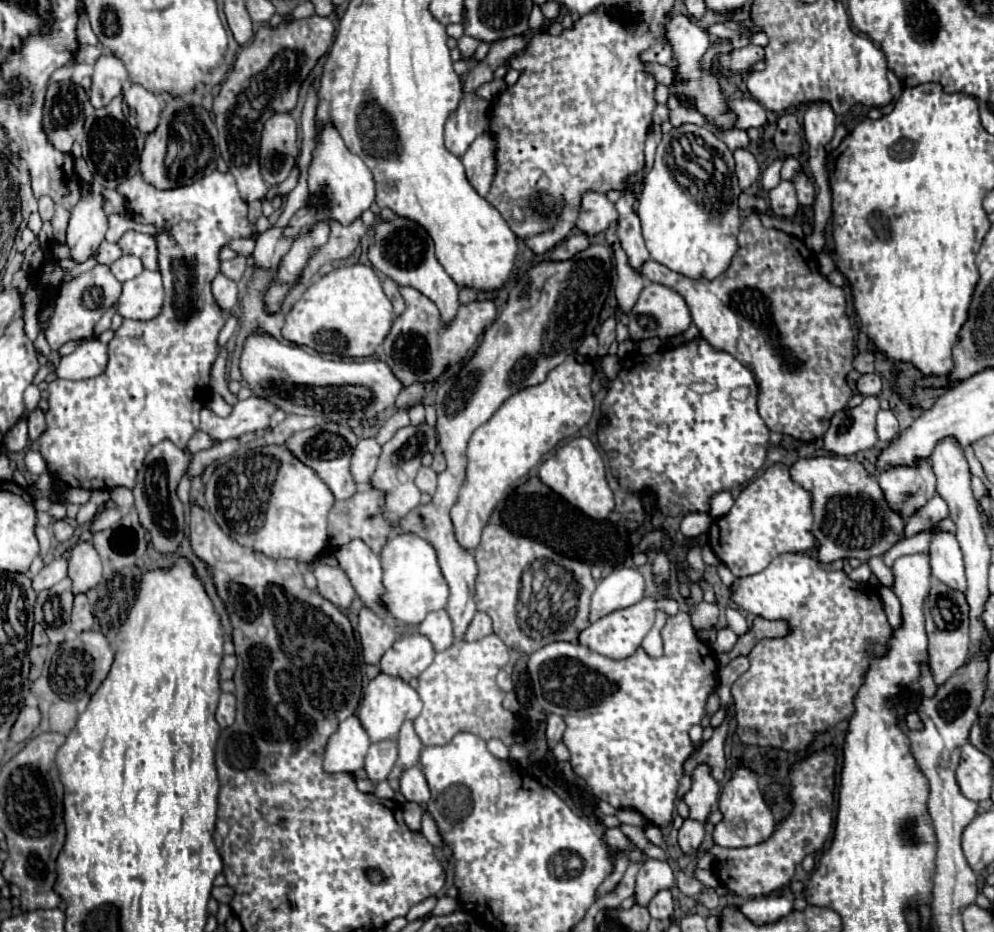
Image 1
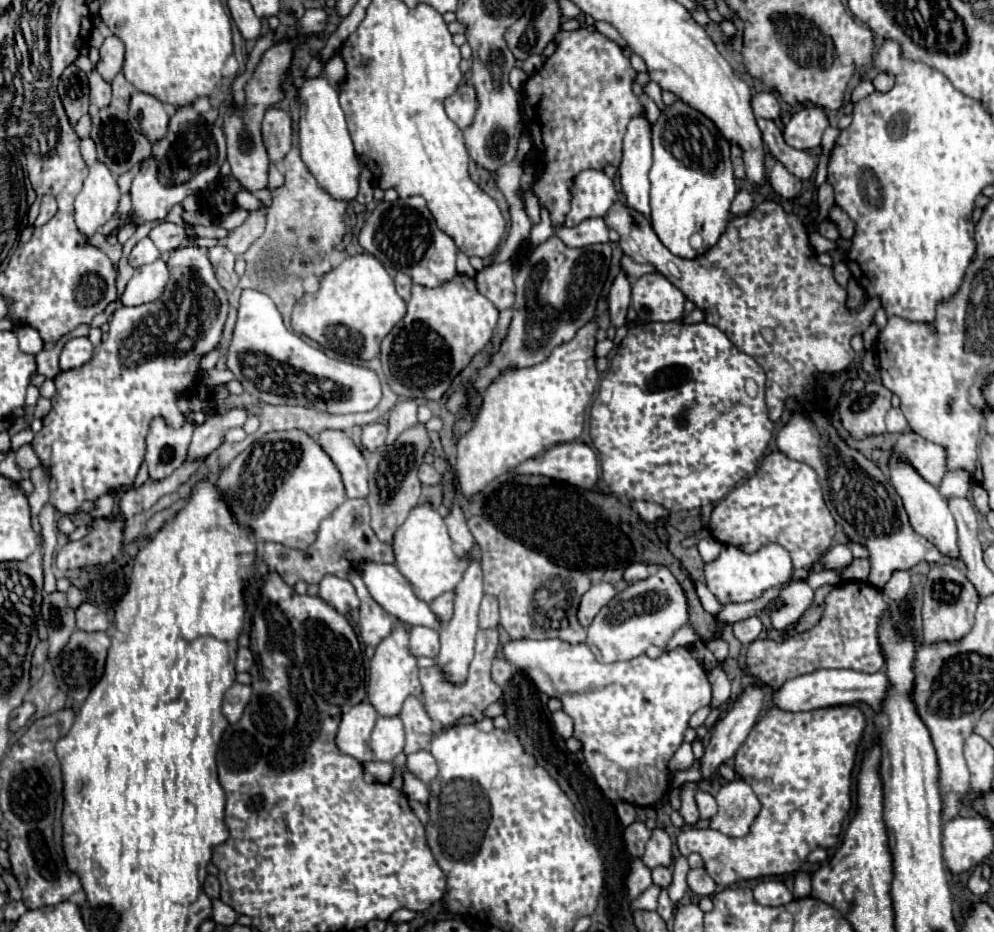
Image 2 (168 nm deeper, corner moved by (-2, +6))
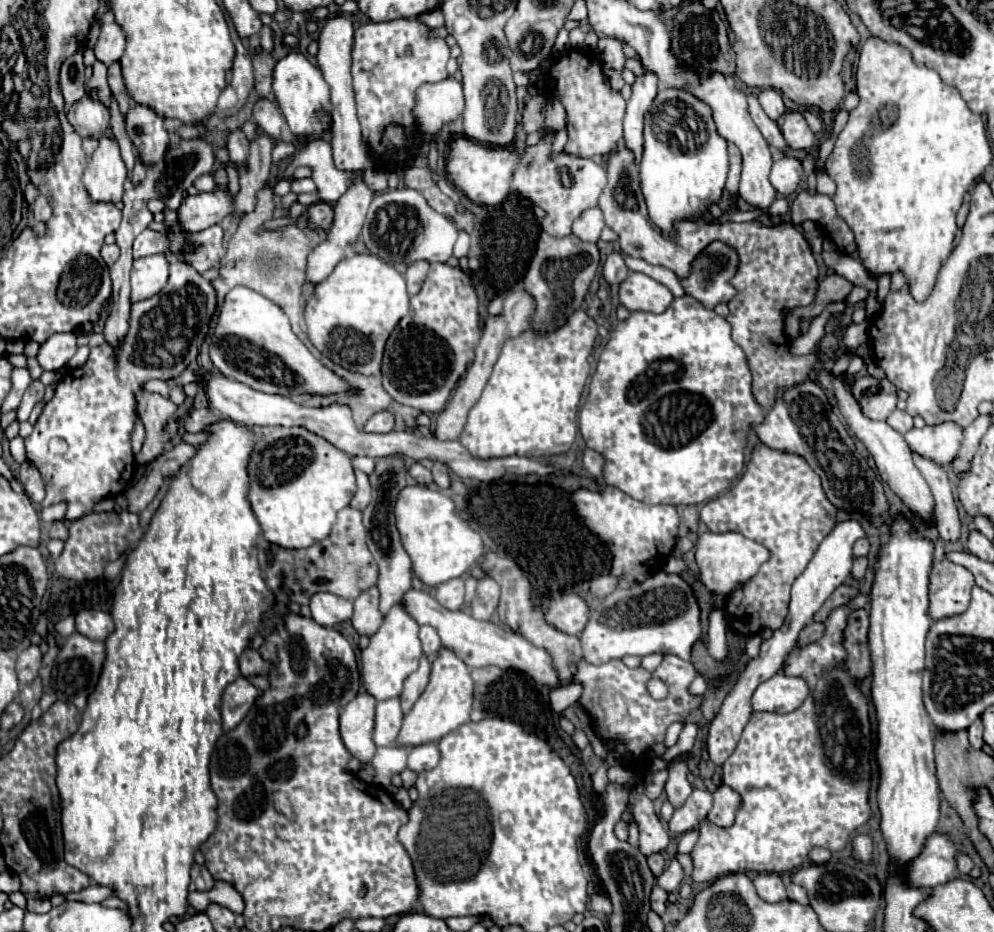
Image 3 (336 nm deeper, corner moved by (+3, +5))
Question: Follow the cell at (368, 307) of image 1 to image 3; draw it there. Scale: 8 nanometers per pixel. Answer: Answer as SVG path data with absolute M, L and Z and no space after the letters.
M353 254L341 260L335 270L315 286L313 296L307 300L307 336L311 344L335 364L369 376L379 372L383 346L407 312L409 296L403 276L373 254Z

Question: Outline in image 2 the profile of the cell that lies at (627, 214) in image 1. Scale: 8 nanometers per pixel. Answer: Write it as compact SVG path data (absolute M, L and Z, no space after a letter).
M644 113L634 117L628 123L628 131L624 135L624 157L620 163L620 181L622 193L626 197L628 207L638 209L646 217L650 217L648 205L648 171L652 165L652 143L650 143L650 123Z

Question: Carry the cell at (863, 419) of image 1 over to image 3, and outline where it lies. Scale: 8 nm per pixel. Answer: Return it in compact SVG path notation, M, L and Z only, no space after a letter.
M871 376L857 378L851 394L857 398L863 416L871 420L885 420L897 404L897 388L889 380L875 380Z

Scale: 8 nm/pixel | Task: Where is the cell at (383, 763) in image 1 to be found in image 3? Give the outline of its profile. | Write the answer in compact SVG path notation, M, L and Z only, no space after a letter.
M391 698L391 702L377 702L375 730L373 730L375 746L395 746L401 722L403 712L399 706L399 698Z

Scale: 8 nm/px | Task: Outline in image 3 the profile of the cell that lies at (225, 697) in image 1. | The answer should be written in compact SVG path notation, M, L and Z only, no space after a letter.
M239 676L235 682L231 682L223 692L223 704L221 704L221 718L223 718L223 730L233 730L247 714L247 710L253 706L259 690L249 684L243 676Z

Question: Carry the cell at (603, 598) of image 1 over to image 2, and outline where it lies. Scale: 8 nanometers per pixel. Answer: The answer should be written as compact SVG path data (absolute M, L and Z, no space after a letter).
M598 583L598 585L592 585L580 605L578 605L578 621L582 627L588 627L592 623L592 619L596 617L596 613L616 595L616 589L610 585L610 583Z

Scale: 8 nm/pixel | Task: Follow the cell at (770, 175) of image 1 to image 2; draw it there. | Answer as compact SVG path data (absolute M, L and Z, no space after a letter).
M804 107L794 113L784 129L784 139L796 149L814 149L820 145L822 133L828 127L828 117L820 107Z

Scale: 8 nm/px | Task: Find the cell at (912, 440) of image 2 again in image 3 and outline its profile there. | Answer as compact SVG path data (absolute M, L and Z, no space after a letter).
M943 422L939 426L913 428L903 438L911 452L933 460L939 466L947 466L959 450L963 428L955 426L955 422Z

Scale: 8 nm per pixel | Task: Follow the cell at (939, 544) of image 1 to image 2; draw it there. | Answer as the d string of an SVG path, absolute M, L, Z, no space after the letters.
M892 451L890 459L888 459L888 465L890 465L890 481L896 489L896 493L902 497L902 503L904 503L904 509L910 517L910 525L912 529L926 537L928 541L932 541L944 555L950 555L950 557L958 557L958 545L956 545L956 523L954 523L954 517L948 509L948 503L946 499L940 495L938 487L924 481L924 477L920 477L916 473L916 469L906 461L902 459L898 453Z

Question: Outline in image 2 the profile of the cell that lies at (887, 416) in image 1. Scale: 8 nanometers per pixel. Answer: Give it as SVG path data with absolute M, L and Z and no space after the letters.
M890 409L886 415L886 427L890 433L902 433L908 429L908 421L900 409Z

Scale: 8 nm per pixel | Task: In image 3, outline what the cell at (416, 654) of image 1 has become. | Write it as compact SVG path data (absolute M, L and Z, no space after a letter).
M421 626L419 628L419 638L421 638L421 644L423 644L423 654L427 654L427 656L437 652L439 646L441 646L439 634L431 626Z

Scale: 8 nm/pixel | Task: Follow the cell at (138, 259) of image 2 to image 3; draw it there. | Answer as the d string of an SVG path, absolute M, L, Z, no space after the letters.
M147 228L133 242L133 258L145 258L145 256L159 254L167 248L167 244L169 242L163 236L163 232L153 232Z

